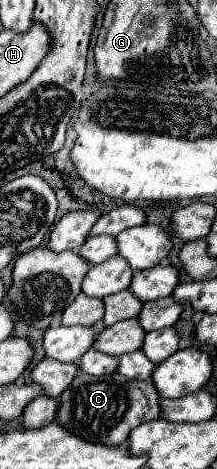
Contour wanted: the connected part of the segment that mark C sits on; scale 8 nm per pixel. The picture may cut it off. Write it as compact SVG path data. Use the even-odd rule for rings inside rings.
M78 373L68 389L58 399L56 421L74 433L76 437L108 447L120 447L126 443L130 431L142 423L160 417L158 393L152 389L152 381L136 381L126 379L120 373L110 373L102 377L92 377L86 373Z

